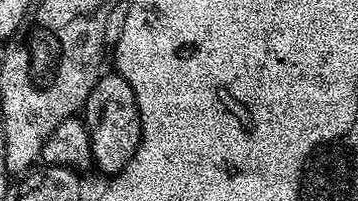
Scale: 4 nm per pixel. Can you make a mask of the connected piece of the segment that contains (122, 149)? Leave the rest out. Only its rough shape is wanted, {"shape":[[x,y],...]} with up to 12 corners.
{"shape":[[96,80],[85,106],[93,165],[120,173],[141,143],[133,87]]}

